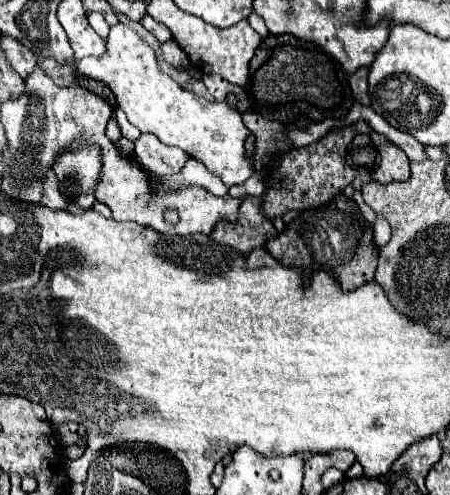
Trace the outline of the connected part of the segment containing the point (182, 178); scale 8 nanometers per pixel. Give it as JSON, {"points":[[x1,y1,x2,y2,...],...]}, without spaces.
{"points":[[189,159,187,165,183,167,183,171,175,177,157,177,153,175,159,183,163,183,165,191,175,191,179,187,186,187,187,185,201,185,205,187,209,192,213,193,215,196,223,196,228,194,229,188,227,188,223,181,211,173,201,161,197,159]]}

